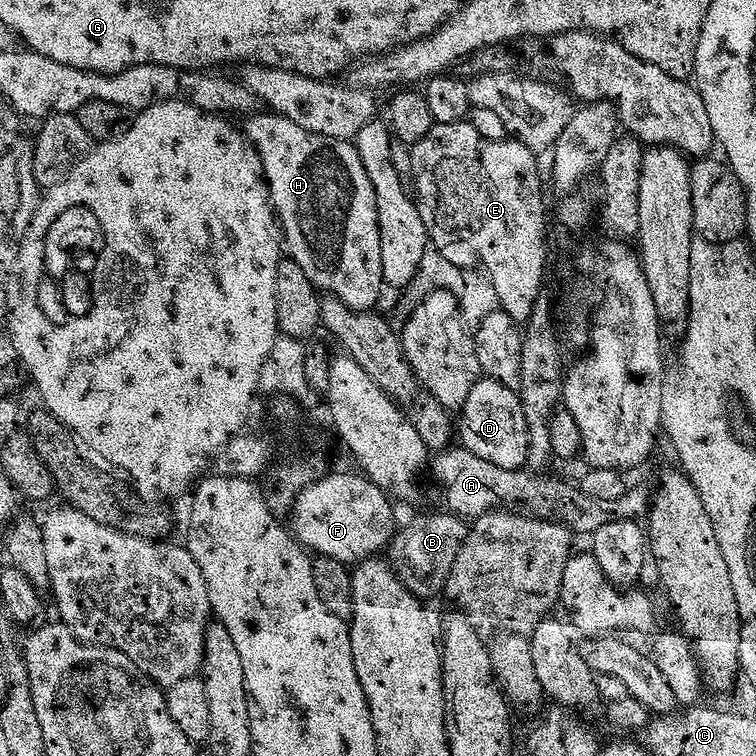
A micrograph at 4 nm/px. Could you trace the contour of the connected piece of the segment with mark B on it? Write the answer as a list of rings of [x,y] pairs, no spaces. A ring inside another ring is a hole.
[[[447,511],[432,512],[429,516],[420,516],[408,529],[397,531],[388,541],[386,558],[396,571],[396,577],[410,590],[410,594],[420,597],[421,600],[431,601],[431,596],[440,596],[444,590],[444,583],[450,574],[450,566],[454,566],[454,560],[458,558],[458,550],[468,537],[469,525],[461,517]]]

